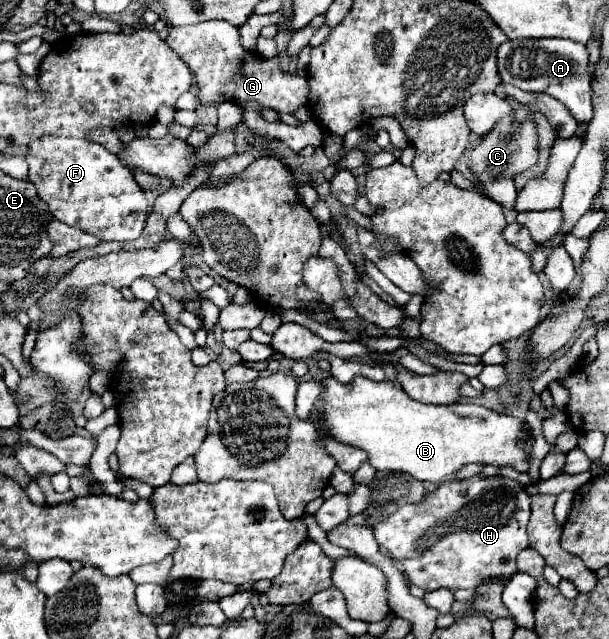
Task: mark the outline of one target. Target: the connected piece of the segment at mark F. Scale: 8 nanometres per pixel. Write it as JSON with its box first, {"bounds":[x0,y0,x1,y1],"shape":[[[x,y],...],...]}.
{"bounds":[26,138,148,240],"shape":[[[40,138],[26,154],[28,180],[48,204],[50,214],[100,240],[136,240],[148,218],[148,202],[134,174],[104,146],[86,138]]]}

